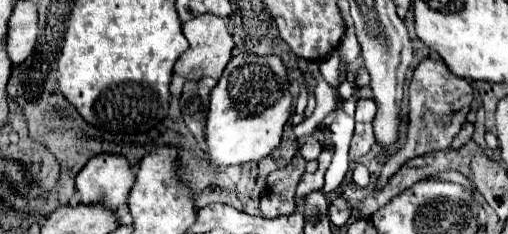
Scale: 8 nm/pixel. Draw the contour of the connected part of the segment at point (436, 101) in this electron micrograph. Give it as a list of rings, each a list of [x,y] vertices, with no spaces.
[[[428,55],[426,59],[422,59],[414,69],[410,81],[410,119],[408,119],[406,145],[398,153],[388,157],[386,165],[382,167],[376,189],[384,185],[384,181],[388,181],[388,177],[392,177],[392,173],[396,173],[396,169],[400,169],[404,161],[416,155],[426,155],[428,151],[448,149],[452,139],[458,135],[460,127],[466,121],[470,103],[472,103],[472,87],[468,81],[452,75],[438,55]]]

